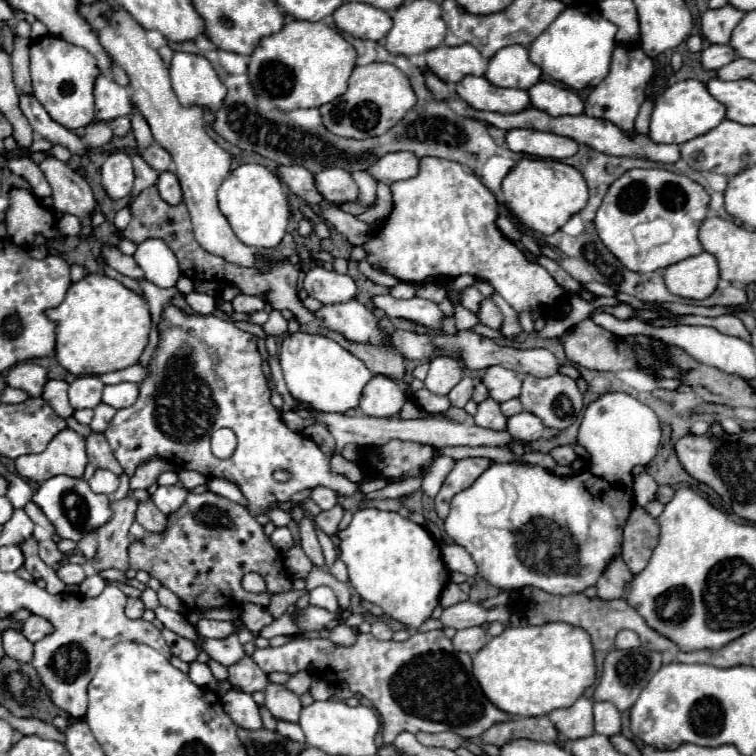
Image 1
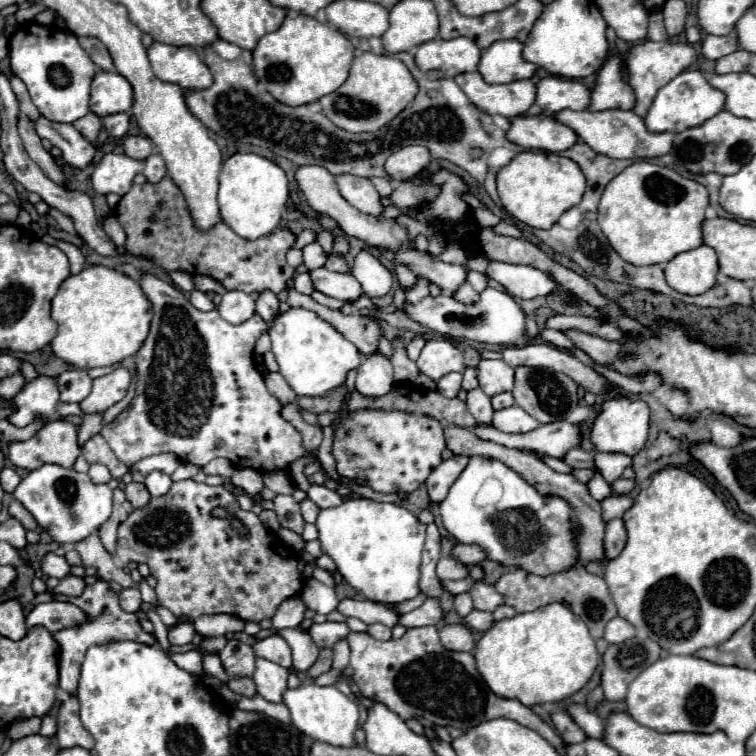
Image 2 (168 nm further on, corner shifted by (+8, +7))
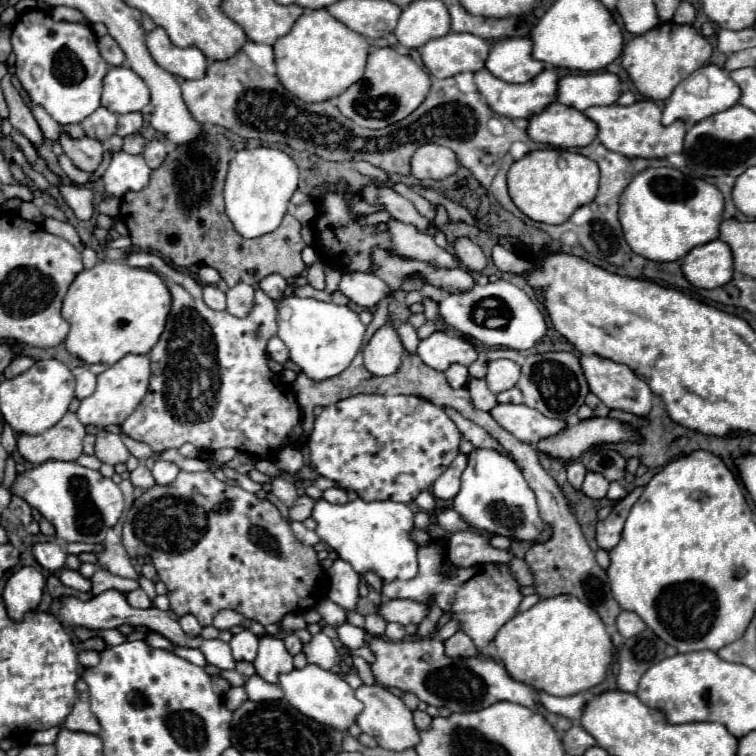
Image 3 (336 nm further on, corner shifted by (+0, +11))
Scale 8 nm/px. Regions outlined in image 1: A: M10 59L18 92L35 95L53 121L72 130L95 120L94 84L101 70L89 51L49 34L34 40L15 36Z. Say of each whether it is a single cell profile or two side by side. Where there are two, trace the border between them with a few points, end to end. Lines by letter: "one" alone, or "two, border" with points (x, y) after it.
A: two, border (32, 40), (29, 48), (29, 75), (32, 93)

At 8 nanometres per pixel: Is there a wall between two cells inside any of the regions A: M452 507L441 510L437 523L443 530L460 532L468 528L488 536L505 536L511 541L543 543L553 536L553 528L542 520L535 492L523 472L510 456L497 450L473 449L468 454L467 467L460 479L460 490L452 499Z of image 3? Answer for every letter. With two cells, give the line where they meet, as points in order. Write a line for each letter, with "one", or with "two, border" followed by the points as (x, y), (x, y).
A: two, border (451, 507), (460, 517), (469, 527)

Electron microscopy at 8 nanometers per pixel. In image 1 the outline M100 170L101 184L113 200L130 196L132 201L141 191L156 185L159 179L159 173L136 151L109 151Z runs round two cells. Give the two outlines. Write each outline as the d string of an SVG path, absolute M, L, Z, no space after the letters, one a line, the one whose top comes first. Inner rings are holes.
M126 150L109 151L100 166L101 184L113 200L130 196L134 185L134 168L131 153Z
M136 151L131 153L131 160L134 168L134 185L132 193L130 193L130 200L132 201L141 191L157 184L159 173L149 166Z

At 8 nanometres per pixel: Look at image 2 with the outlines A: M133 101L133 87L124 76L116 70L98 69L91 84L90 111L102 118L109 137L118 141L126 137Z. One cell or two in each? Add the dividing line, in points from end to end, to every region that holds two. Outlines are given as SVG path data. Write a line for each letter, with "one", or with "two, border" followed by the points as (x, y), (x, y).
A: two, border (130, 112), (110, 113), (102, 118)

